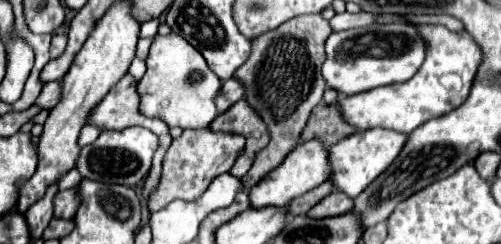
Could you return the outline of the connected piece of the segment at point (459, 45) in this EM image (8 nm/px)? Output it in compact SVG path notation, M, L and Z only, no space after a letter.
M418 25L418 31L424 35L424 41L428 41L428 55L420 71L416 71L416 75L404 83L392 83L370 89L368 93L340 97L338 105L348 125L356 129L382 127L408 135L428 119L446 115L466 101L472 79L482 61L480 47L466 31L452 33L440 25Z

